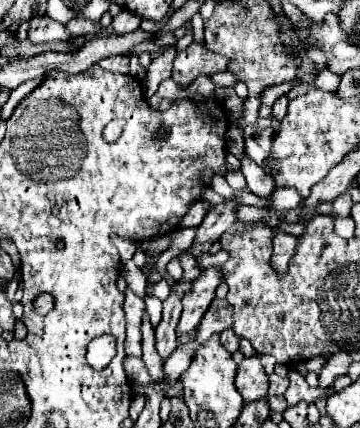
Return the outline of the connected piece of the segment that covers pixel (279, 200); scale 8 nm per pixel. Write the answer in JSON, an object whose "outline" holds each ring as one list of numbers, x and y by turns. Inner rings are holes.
{"outline":[[278,187,270,195,270,201,272,201,272,205,268,209,272,209,272,211,290,211,290,209,296,209,302,203,302,197,295,189]]}

